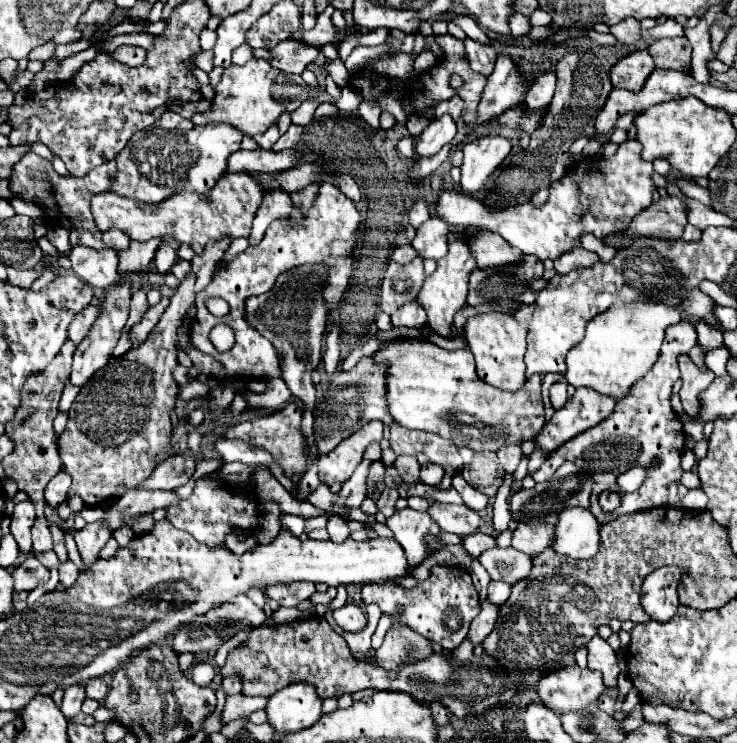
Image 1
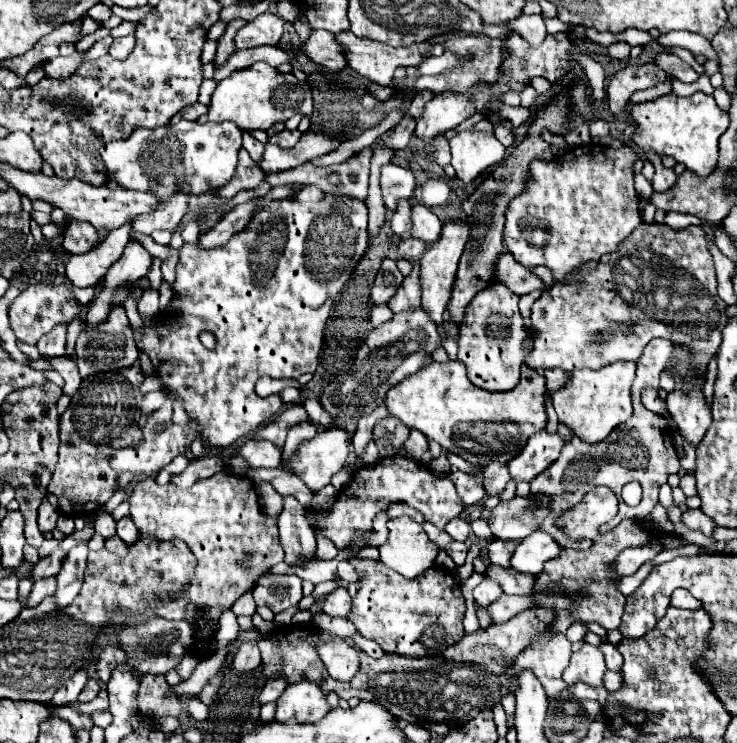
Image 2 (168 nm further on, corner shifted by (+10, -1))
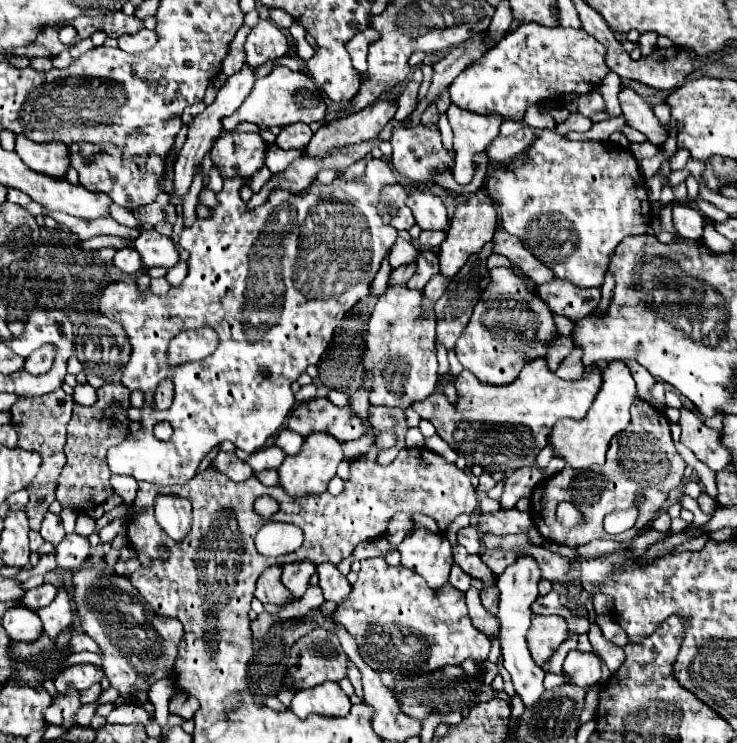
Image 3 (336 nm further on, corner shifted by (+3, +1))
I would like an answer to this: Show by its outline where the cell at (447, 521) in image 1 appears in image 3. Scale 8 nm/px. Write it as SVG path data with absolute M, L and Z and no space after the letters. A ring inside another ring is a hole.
M473 526L461 528L461 530L457 532L457 542L459 542L461 546L465 546L469 554L481 554L481 552L483 552L481 536L479 536L477 528L473 528Z

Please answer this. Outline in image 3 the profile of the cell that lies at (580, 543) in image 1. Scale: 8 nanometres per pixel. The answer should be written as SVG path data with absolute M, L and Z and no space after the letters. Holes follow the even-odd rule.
M517 558L513 566L509 566L501 576L497 576L497 588L499 588L499 642L501 642L501 652L503 652L503 664L507 672L511 674L511 680L515 684L515 690L519 692L521 700L525 706L533 706L539 702L541 694L545 692L543 688L543 676L545 672L533 662L531 652L527 648L525 634L531 624L531 604L539 596L537 592L537 582L539 582L539 566L531 558Z

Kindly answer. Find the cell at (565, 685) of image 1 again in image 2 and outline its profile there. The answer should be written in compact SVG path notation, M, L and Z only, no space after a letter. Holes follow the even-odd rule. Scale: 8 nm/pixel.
M554 636L548 644L532 644L526 652L520 652L507 676L519 675L524 670L534 672L546 690L548 698L560 696L570 686L562 680L562 672L570 660L570 640L566 636Z

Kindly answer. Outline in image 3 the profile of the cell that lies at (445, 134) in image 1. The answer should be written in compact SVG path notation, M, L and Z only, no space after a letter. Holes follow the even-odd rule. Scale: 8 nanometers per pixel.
M525 22L513 30L509 30L493 48L489 48L479 60L471 62L449 86L451 102L457 106L477 112L477 114L499 114L507 120L523 120L525 112L531 104L557 104L563 106L567 94L587 94L593 92L595 86L609 72L605 66L605 46L591 38L585 30L573 28L547 28L537 26L535 22Z

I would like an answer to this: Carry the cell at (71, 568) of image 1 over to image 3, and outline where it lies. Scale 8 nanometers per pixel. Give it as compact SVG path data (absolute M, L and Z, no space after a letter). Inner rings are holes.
M43 584L37 586L33 590L27 590L27 594L23 596L23 604L27 608L41 608L41 606L49 606L49 602L53 602L57 594L57 588L51 584Z

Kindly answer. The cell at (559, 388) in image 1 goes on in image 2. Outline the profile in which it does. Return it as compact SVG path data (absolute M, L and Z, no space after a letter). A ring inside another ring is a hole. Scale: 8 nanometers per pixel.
M546 370L546 388L548 392L554 392L554 388L562 386L562 382L566 382L566 372L564 370Z

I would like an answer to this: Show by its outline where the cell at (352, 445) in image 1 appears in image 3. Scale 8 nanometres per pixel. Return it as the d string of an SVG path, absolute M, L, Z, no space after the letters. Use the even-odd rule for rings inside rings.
M311 434L311 436L307 436L305 444L301 446L301 452L297 456L287 456L285 462L277 468L277 472L279 472L279 486L293 500L305 498L305 494L311 494L311 496L323 494L327 490L329 480L335 476L335 470L337 470L341 460L343 460L341 442L337 442L329 434Z

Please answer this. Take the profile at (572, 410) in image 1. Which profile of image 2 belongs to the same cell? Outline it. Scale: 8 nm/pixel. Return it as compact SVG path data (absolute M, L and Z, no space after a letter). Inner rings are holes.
M542 428L536 436L530 436L526 448L508 462L508 470L516 482L532 480L536 474L544 472L560 454L564 438L558 432L548 432Z

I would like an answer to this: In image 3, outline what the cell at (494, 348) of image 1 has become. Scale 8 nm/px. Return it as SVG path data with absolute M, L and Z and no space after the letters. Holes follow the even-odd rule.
M491 268L489 284L481 294L475 312L455 344L455 354L463 368L471 370L483 384L509 384L513 382L523 364L533 358L547 356L549 340L557 338L559 332L553 322L553 314L539 294L527 288L527 280L515 274L511 268Z

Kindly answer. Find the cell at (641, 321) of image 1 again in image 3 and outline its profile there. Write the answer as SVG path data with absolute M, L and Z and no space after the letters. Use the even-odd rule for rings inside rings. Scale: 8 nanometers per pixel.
M615 360L609 364L607 370L603 370L603 386L589 408L587 416L579 422L565 418L553 426L553 430L547 434L547 442L553 446L553 456L563 458L571 468L575 470L587 470L593 466L603 466L605 452L609 448L609 440L621 432L629 424L629 408L637 396L635 380L629 372L629 368Z

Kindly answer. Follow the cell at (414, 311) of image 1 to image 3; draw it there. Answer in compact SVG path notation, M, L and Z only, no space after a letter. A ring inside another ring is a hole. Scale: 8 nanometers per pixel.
M421 252L417 256L417 272L415 276L407 282L409 288L415 288L415 290L423 290L425 284L431 280L431 276L435 276L439 272L439 262L437 262L437 256L431 254L431 252Z

